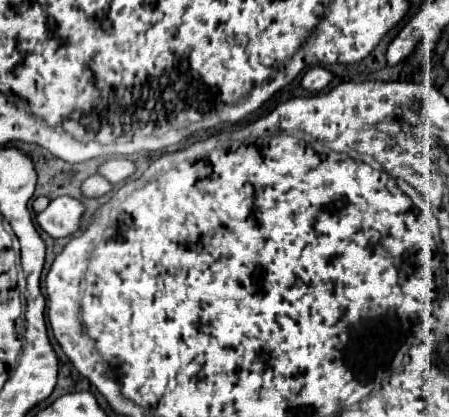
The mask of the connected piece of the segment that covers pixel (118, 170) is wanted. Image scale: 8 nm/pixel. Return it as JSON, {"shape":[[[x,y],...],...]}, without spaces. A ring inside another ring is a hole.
{"shape":[[[115,158],[115,160],[107,160],[105,164],[99,166],[99,174],[103,174],[109,182],[113,184],[121,184],[129,178],[135,176],[135,162],[127,160],[127,158]]]}

